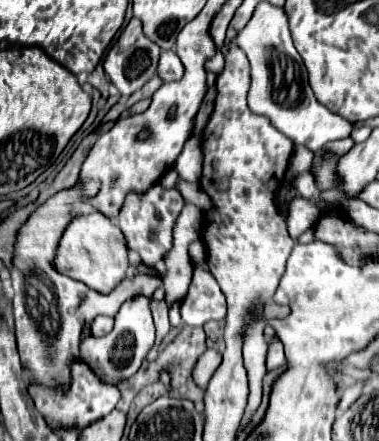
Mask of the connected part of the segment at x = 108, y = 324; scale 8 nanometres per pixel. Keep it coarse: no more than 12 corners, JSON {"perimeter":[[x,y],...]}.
{"perimeter":[[96,317],[92,335],[102,337],[112,331],[112,317]]}

